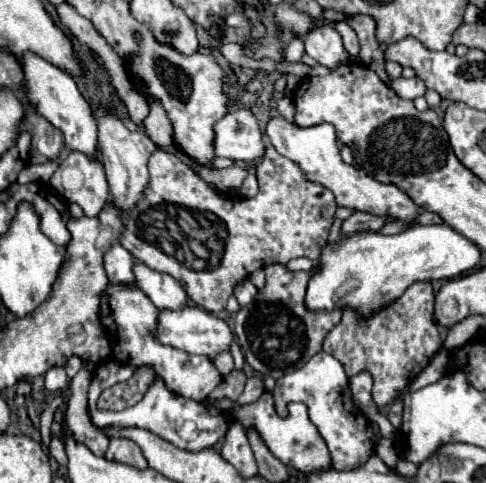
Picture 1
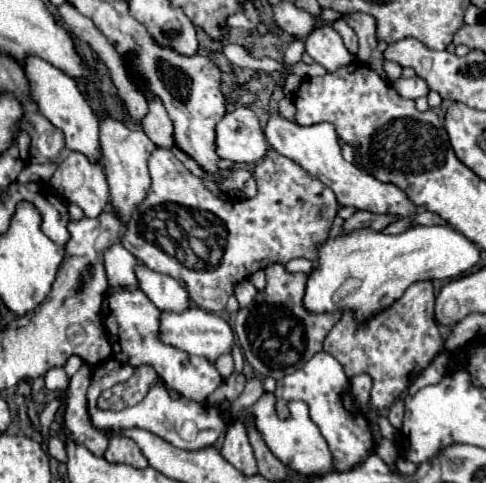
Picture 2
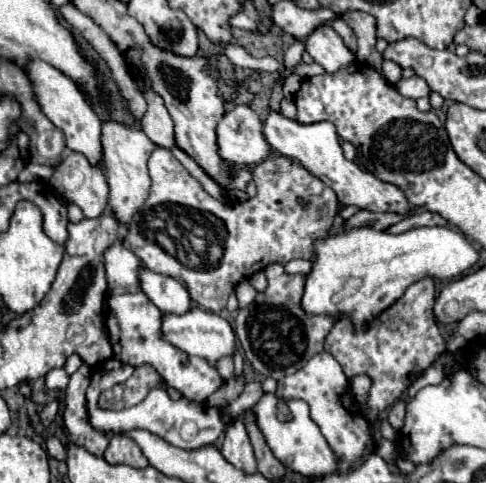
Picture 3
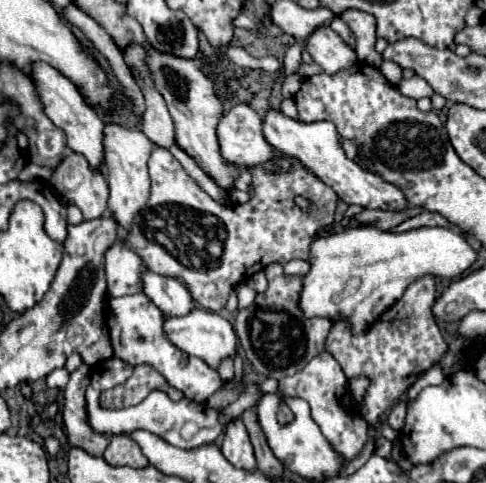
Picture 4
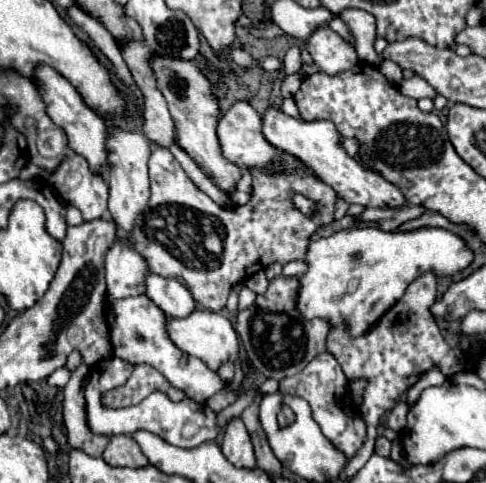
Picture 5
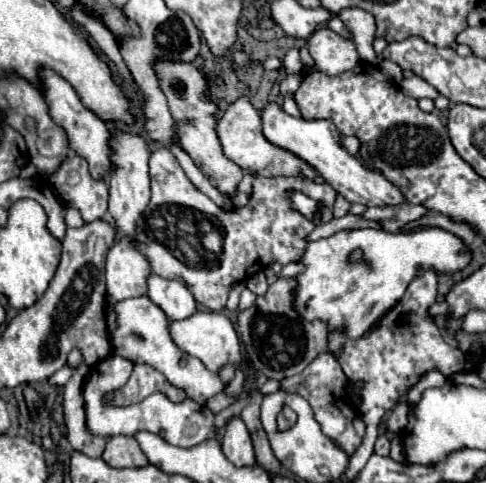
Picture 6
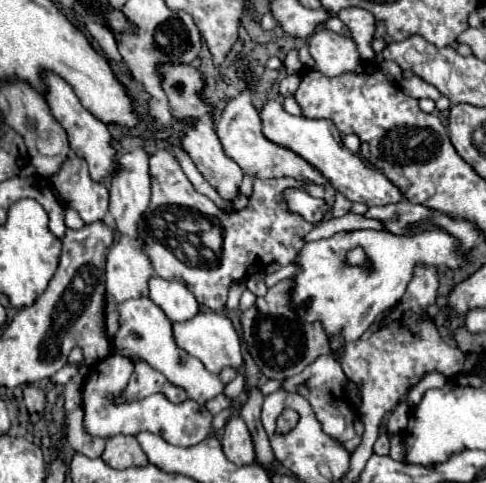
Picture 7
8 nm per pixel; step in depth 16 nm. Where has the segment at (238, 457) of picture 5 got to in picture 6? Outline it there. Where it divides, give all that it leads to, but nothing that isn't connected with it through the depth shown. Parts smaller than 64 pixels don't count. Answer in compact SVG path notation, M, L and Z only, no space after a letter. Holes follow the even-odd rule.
M230 418L230 422L226 424L226 432L222 438L222 452L236 466L256 464L252 440L242 418Z

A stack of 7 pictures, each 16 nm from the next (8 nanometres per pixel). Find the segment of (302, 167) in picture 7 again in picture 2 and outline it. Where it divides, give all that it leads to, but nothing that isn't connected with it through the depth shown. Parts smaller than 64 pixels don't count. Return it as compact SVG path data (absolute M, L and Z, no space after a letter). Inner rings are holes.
M246 106L226 112L216 124L216 146L220 158L238 164L256 164L264 160L268 152L258 116Z

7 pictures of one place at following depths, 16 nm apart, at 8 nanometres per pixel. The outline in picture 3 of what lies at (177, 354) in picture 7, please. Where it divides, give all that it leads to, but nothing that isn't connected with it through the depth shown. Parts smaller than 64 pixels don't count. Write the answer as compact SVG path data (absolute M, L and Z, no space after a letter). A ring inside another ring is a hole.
M144 292L108 296L104 302L104 312L108 316L106 326L108 326L114 358L130 366L150 364L152 368L158 370L158 374L168 382L170 388L176 388L178 392L184 394L184 398L194 400L194 402L206 402L206 398L224 384L216 368L212 368L204 358L190 356L164 340L162 312L146 298Z

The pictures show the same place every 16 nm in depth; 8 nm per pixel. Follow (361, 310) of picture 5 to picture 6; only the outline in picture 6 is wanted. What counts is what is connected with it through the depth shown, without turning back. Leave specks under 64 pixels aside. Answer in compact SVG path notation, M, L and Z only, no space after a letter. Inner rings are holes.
M368 228L368 230L344 230L330 238L308 242L298 262L304 264L304 272L296 276L296 292L292 302L294 310L306 322L320 320L326 324L328 332L342 332L348 340L356 340L404 296L406 286L416 276L416 268L434 268L436 272L456 272L470 262L470 252L464 250L464 244L454 234L442 228L424 228L418 232L408 232L408 236L396 236L392 232ZM352 248L360 248L368 264L348 264L348 252L352 252Z

